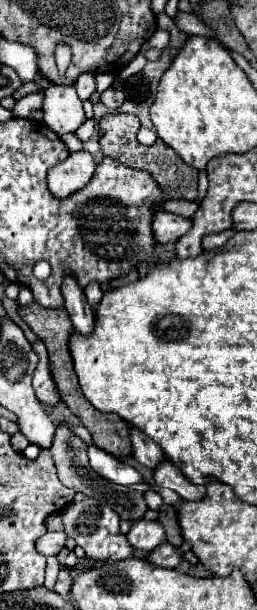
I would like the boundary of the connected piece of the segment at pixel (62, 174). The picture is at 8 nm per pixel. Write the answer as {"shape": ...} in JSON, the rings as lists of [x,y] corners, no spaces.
{"shape":[[[71,152],[61,164],[49,168],[47,188],[57,198],[67,198],[83,190],[95,174],[95,162],[89,152]]]}

